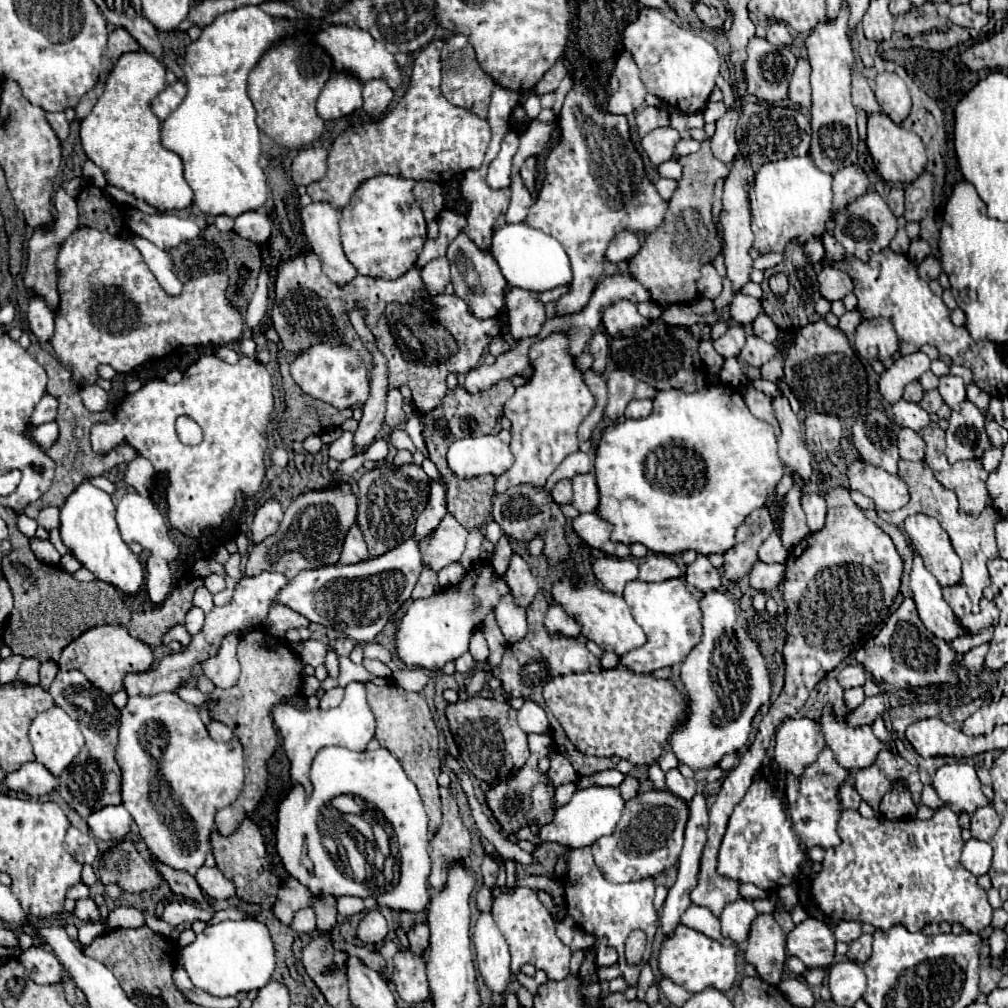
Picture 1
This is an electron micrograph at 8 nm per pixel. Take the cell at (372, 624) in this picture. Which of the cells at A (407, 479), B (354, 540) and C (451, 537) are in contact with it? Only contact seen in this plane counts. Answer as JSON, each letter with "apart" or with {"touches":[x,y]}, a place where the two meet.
{"A":{"touches":[391,548]},"B":{"touches":[353,562]},"C":{"touches":[420,553]}}

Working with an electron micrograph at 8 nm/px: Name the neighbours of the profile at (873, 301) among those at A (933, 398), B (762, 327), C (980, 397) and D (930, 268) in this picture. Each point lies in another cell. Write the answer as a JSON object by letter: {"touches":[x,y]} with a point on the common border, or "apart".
{"A":"apart","B":"apart","C":{"touches":[981,389]},"D":{"touches":[919,276]}}

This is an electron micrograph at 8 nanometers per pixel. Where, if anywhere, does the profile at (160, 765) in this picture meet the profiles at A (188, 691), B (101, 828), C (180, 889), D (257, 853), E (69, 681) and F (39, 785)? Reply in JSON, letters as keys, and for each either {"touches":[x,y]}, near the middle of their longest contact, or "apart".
{"A":{"touches":[184,700]},"B":{"touches":[127,812]},"C":{"touches":[174,868]},"D":{"touches":[210,840]},"E":{"touches":[115,759]},"F":"apart"}

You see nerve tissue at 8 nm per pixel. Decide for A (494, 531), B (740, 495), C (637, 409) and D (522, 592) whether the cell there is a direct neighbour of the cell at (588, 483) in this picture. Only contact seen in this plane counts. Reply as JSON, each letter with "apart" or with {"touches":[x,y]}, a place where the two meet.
{"A":"apart","B":{"touches":[597,490]},"C":"apart","D":"apart"}

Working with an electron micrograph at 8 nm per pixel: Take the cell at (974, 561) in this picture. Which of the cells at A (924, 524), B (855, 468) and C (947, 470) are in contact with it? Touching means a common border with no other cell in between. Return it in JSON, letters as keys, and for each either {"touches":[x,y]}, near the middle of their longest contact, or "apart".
{"A":{"touches":[945,532]},"B":{"touches":[907,487]},"C":{"touches":[951,490]}}

